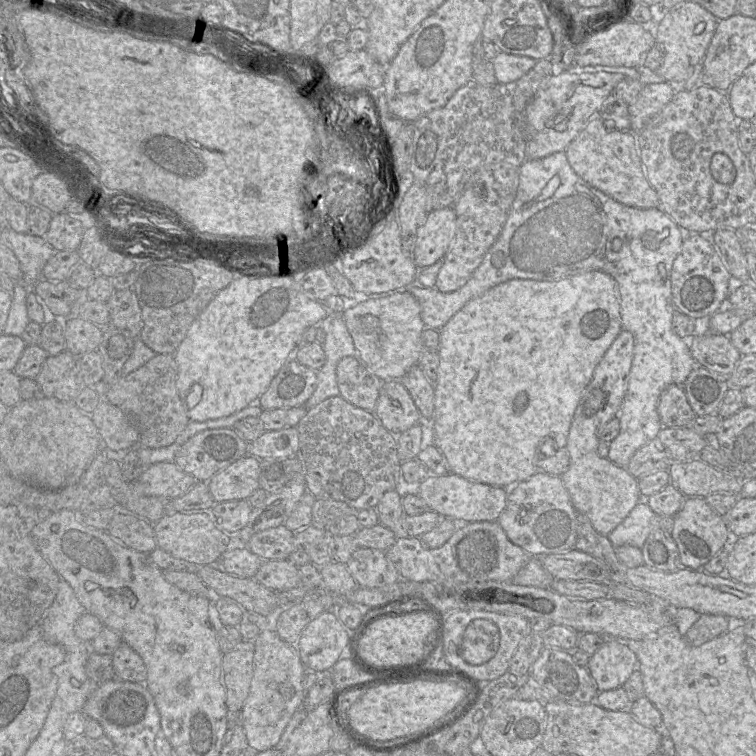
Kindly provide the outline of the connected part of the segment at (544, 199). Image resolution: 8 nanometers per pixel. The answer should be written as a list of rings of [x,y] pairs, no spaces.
[[[564,151],[544,158],[525,160],[518,171],[517,193],[503,228],[467,283],[449,293],[437,290],[434,286],[442,266],[441,259],[419,269],[415,282],[411,287],[404,288],[419,302],[425,328],[439,330],[470,300],[508,280],[557,281],[591,271],[603,271],[611,275],[619,287],[622,329],[634,336],[628,388],[616,415],[620,421],[620,431],[610,442],[607,457],[615,465],[626,468],[632,456],[655,439],[663,428],[657,410],[662,392],[672,384],[683,385],[690,372],[698,366],[691,355],[688,341],[680,338],[672,328],[675,308],[670,277],[673,262],[683,244],[681,229],[659,207],[643,209],[624,205],[585,182],[571,168]]]

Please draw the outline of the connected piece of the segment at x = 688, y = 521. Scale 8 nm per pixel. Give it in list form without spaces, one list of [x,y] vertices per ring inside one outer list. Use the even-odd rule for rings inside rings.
[[[687,497],[673,517],[674,526],[671,535],[678,547],[681,566],[684,568],[701,570],[731,537],[723,516],[707,504],[705,497]]]

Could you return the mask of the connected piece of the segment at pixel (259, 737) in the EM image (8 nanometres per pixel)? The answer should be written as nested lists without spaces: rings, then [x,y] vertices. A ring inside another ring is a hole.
[[[262,630],[254,646],[253,678],[242,708],[242,726],[249,750],[262,752],[275,748],[294,713],[302,706],[305,668],[295,646],[283,641],[274,630]]]

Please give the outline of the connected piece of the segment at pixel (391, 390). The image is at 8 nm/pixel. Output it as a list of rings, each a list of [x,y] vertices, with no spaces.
[[[382,381],[374,414],[395,435],[417,425],[420,418],[418,408],[400,381]]]

